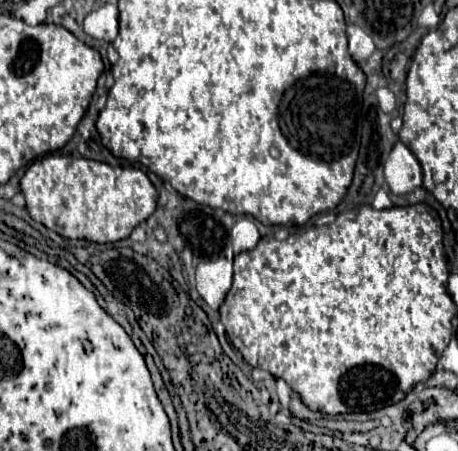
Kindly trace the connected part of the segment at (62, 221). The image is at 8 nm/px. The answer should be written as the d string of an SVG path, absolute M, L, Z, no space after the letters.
M51 154L27 168L21 178L21 192L35 222L45 224L63 238L83 238L99 244L127 238L137 224L155 212L157 204L157 190L139 168L113 168L97 160Z

